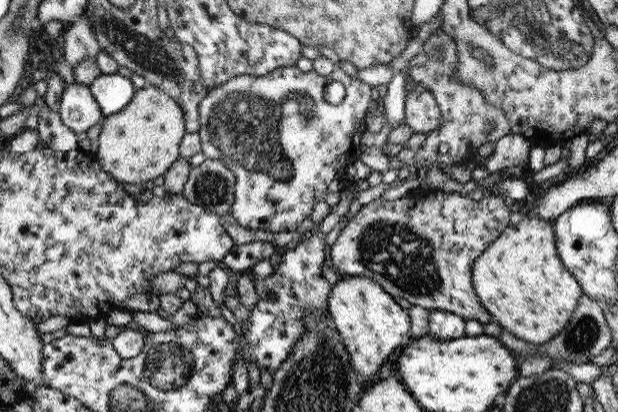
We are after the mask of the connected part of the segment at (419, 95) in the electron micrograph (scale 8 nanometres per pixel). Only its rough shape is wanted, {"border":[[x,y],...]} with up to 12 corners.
{"border":[[414,82],[406,94],[405,124],[429,135],[441,127],[432,92]]}

